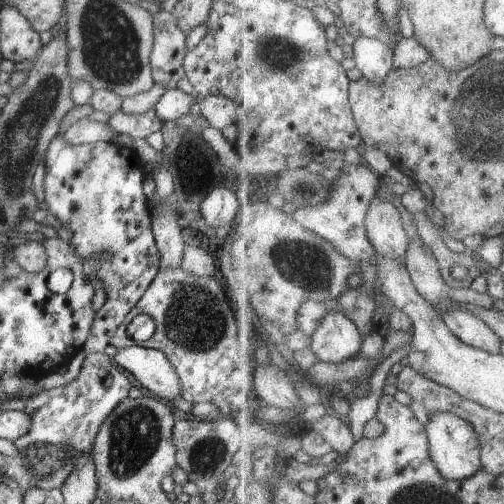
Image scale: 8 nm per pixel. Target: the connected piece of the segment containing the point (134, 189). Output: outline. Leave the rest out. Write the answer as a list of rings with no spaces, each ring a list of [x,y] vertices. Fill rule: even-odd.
[[[61,133],[52,139],[45,154],[46,172],[43,187],[47,209],[60,219],[62,226],[66,226],[72,232],[69,243],[76,249],[82,260],[87,259],[92,253],[101,260],[97,274],[104,283],[106,302],[95,312],[95,319],[91,324],[88,338],[83,344],[83,350],[86,354],[104,353],[104,348],[108,346],[118,326],[124,322],[126,314],[142,298],[144,291],[159,273],[159,252],[151,229],[148,197],[143,189],[146,175],[144,163],[132,148],[118,143],[72,145],[67,143]]]

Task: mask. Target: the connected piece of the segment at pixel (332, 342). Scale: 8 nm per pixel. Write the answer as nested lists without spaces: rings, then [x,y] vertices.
[[[340,311],[330,313],[312,336],[312,347],[321,361],[341,363],[363,352],[365,338],[360,327]]]

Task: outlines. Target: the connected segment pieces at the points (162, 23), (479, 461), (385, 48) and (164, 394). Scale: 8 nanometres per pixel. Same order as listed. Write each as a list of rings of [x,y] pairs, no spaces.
[[[168,11],[153,14],[153,33],[149,61],[155,84],[165,86],[167,90],[178,88],[177,82],[185,77],[183,60],[188,52],[186,34]]]
[[[441,412],[435,414],[426,426],[431,440],[432,456],[447,479],[461,481],[473,477],[485,468],[482,438],[479,430],[468,419],[451,412]]]
[[[362,37],[354,47],[359,70],[375,85],[382,86],[395,68],[393,45],[376,37]]]
[[[132,345],[118,349],[112,360],[168,405],[173,407],[173,400],[181,396],[177,372],[162,351]]]

